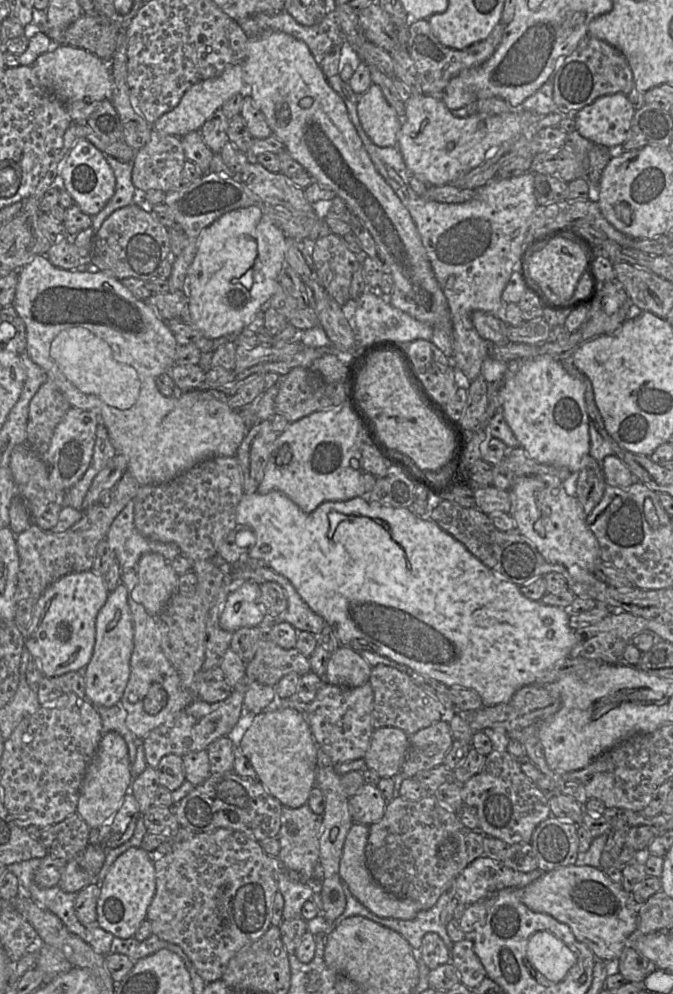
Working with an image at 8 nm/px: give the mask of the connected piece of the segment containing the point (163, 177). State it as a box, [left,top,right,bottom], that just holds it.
[132,130,186,193]

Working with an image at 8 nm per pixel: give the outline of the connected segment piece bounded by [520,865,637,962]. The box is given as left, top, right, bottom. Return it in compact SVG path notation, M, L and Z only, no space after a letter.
M570 865L545 872L520 889L520 900L531 911L548 914L568 925L576 939L585 944L596 959L604 962L620 957L623 949L628 945L629 936L637 928L637 913L629 907L627 892L614 884L600 868Z

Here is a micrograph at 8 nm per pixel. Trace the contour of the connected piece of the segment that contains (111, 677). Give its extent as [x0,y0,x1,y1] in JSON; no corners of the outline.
[84,582,134,707]

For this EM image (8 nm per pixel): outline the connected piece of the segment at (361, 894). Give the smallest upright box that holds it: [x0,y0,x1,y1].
[339,823,421,920]

